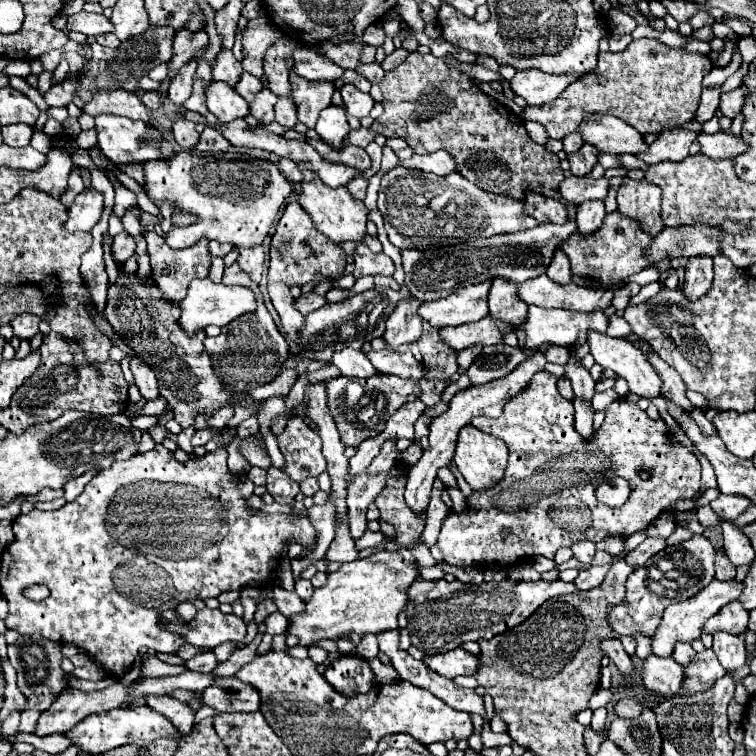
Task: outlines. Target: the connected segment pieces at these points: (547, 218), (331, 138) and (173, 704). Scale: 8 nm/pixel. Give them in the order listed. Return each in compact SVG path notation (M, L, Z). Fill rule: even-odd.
M528 191L526 193L526 211L538 221L538 223L554 223L554 225L564 225L568 221L568 211L566 205L558 199L544 197L540 193Z
M330 105L324 111L320 111L320 119L316 123L316 133L324 143L332 145L332 149L340 151L344 139L350 133L350 127L346 121L346 111L336 105Z
M148 695L144 699L150 709L168 717L182 731L182 735L188 735L194 723L194 715L196 715L196 711L192 711L188 703L180 703L178 699L168 697L168 695Z

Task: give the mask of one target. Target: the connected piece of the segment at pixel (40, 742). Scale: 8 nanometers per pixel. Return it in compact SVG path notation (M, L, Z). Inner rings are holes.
M19 733L8 738L12 743L26 742L34 746L35 749L58 754L64 752L72 742L62 734L52 734L46 737L40 737L36 734Z

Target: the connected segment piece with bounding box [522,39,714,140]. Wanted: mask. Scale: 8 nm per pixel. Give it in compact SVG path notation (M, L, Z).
M638 39L638 41L632 41L632 43L630 43L624 51L620 51L620 53L600 53L600 55L598 55L598 69L596 69L596 73L586 75L588 79L584 79L584 81L582 81L582 77L577 79L551 103L540 106L526 105L526 107L522 107L522 117L524 117L526 121L538 121L538 123L542 123L542 125L546 127L548 136L557 140L563 140L566 135L578 132L579 125L584 119L583 111L598 111L598 113L614 115L614 117L626 121L628 125L632 125L640 135L644 135L644 133L660 133L660 131L664 131L666 127L678 127L678 125L684 125L684 123L688 123L688 121L692 121L692 119L696 117L696 109L698 109L698 103L700 103L700 93L702 93L702 79L704 79L706 73L710 73L712 67L714 67L714 65L712 65L710 57L706 57L706 55L702 55L702 53L688 53L684 47L668 47L668 45L664 45L664 43L656 41L656 39Z

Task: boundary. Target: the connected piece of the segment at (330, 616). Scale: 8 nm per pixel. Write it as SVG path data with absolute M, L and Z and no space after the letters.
M378 551L366 559L344 563L340 565L338 571L328 575L326 585L322 585L320 589L314 589L312 597L306 601L306 609L300 615L294 615L290 619L288 635L296 635L298 645L310 647L322 639L336 641L340 637L350 637L350 635L364 637L368 633L378 635L388 629L398 629L398 613L408 605L408 587L414 579L418 579L418 567L404 565L398 551Z

